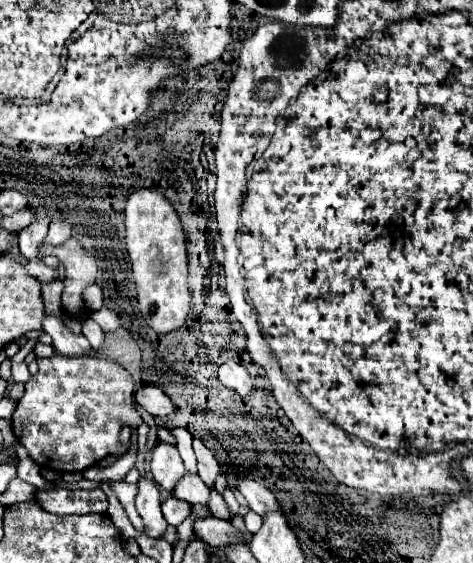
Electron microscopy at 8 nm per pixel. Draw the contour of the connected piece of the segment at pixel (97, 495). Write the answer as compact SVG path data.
M96 487L90 491L70 491L70 489L50 489L36 493L38 503L52 513L106 513L108 499L106 493Z

